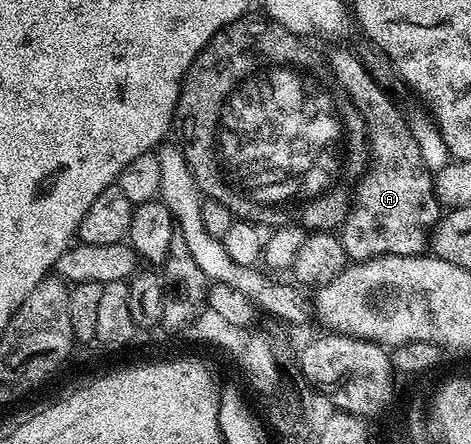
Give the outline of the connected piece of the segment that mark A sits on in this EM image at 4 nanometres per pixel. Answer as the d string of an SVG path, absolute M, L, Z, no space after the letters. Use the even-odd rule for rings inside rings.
M340 51L330 59L330 71L341 88L346 92L351 106L358 112L364 127L367 128L367 146L370 148L370 166L359 182L360 189L354 193L354 202L343 216L344 228L338 231L340 243L349 260L365 263L379 255L418 255L429 246L430 236L442 218L442 204L436 198L434 175L422 161L422 149L414 141L409 120L404 119L396 103L380 88L380 83L348 51Z

